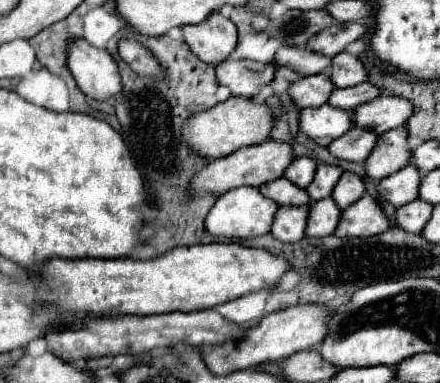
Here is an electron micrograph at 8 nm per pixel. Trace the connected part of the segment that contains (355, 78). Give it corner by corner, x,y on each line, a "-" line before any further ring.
341,52
341,56
333,58
331,80
337,88
357,86
361,82
367,82
367,78
369,78
369,74
357,56
353,56
349,52

